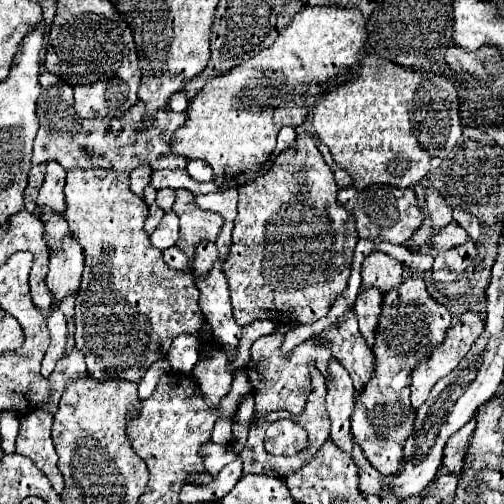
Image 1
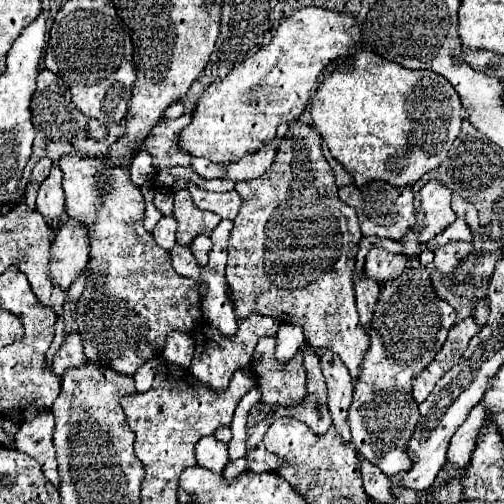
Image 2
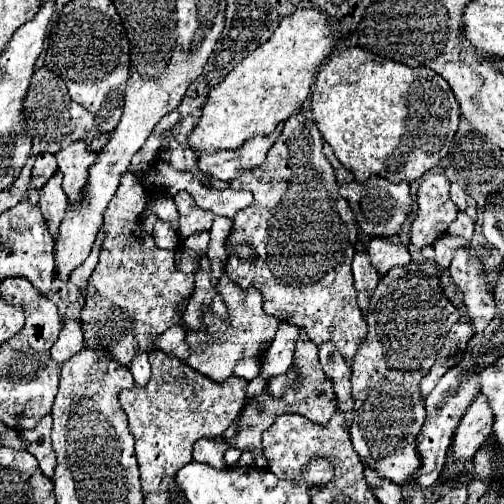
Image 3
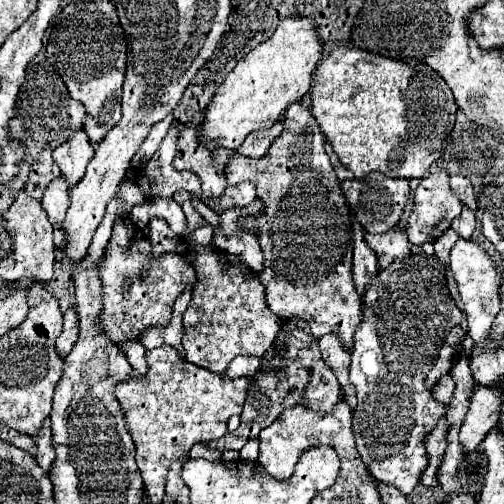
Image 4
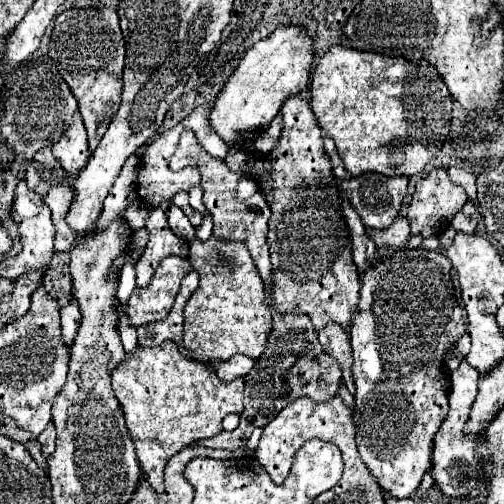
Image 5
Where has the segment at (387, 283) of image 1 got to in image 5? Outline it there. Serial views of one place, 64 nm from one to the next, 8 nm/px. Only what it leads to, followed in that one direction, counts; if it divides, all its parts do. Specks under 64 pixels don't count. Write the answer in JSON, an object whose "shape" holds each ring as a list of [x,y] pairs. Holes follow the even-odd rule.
{"shape":[[[398,214],[396,220],[388,228],[384,228],[384,230],[372,230],[370,228],[368,236],[372,236],[372,240],[374,240],[378,250],[384,250],[384,256],[382,256],[382,260],[384,260],[408,240],[408,236],[410,236],[410,222],[408,222],[406,216]]]}

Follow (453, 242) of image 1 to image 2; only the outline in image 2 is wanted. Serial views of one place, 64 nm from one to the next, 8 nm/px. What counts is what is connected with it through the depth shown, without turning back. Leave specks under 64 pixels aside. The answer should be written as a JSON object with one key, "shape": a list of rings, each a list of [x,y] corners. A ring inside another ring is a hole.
{"shape":[[[456,218],[440,236],[436,236],[436,244],[446,244],[450,240],[466,240],[470,242],[472,240],[472,230],[470,226],[464,222],[464,218]]]}

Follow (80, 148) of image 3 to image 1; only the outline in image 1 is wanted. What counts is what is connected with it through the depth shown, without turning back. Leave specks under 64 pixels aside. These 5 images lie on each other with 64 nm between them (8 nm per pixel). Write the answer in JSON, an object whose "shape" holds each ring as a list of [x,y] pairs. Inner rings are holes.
{"shape":[[[70,168],[66,174],[64,218],[78,244],[84,248],[86,256],[86,268],[76,298],[76,346],[86,352],[84,356],[88,372],[96,380],[120,378],[136,382],[140,380],[144,368],[164,358],[164,352],[168,352],[166,348],[172,344],[174,336],[196,334],[202,328],[204,316],[198,308],[200,292],[196,288],[194,276],[170,268],[162,258],[162,250],[152,246],[150,236],[144,230],[148,206],[138,194],[130,190],[128,172],[114,172],[104,168]]]}

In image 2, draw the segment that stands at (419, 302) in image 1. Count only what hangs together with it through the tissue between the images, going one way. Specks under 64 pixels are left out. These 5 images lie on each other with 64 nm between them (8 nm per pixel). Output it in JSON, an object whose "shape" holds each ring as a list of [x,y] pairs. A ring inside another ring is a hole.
{"shape":[[[410,266],[402,276],[386,280],[370,322],[370,348],[354,382],[354,402],[348,412],[352,446],[388,478],[412,468],[408,442],[420,420],[418,402],[412,396],[412,380],[428,368],[442,348],[448,330],[456,322],[456,310],[442,300],[430,280],[428,266]]]}

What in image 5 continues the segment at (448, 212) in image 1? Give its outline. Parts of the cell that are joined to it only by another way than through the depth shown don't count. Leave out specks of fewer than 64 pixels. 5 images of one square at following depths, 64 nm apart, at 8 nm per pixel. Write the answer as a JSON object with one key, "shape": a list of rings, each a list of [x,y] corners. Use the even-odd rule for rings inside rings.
{"shape":[[[432,168],[424,178],[420,178],[420,182],[416,182],[416,190],[408,206],[408,220],[410,220],[412,234],[422,234],[424,238],[432,234],[442,234],[450,226],[452,216],[466,202],[468,202],[468,196],[464,194],[464,188],[450,182],[446,168]]]}

